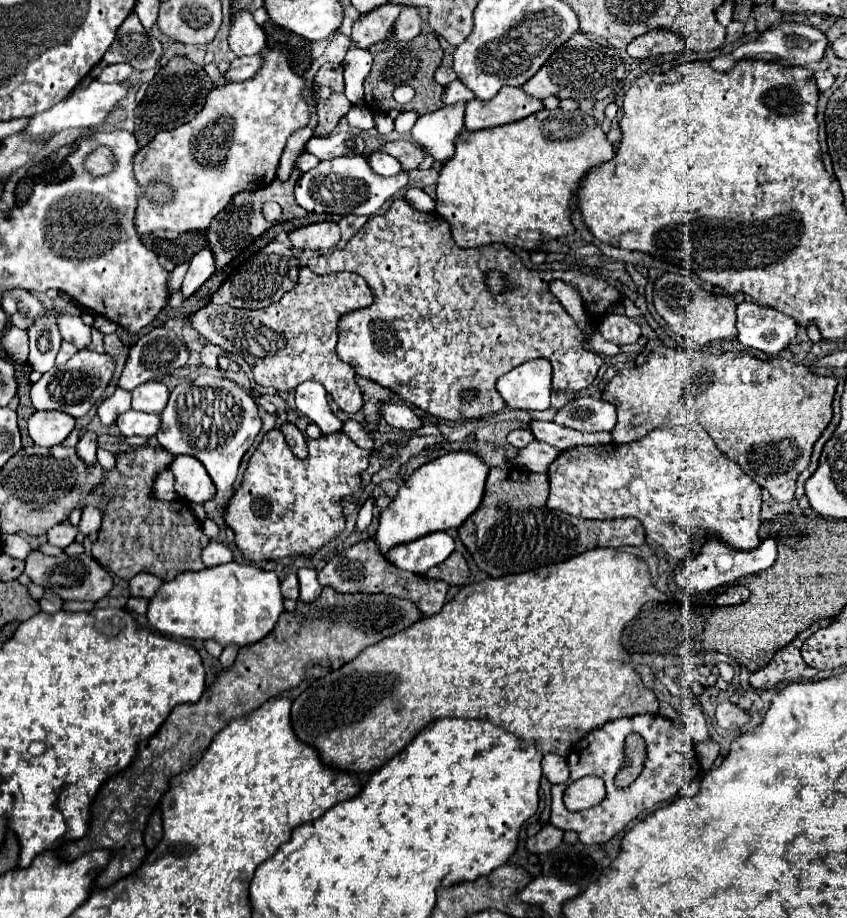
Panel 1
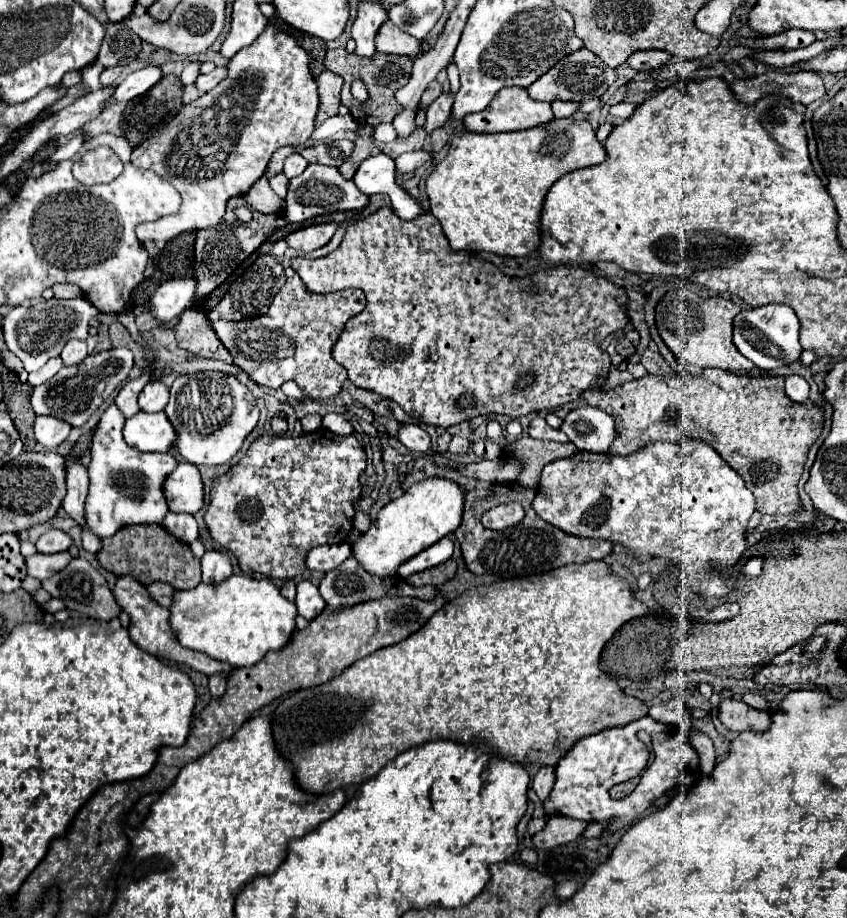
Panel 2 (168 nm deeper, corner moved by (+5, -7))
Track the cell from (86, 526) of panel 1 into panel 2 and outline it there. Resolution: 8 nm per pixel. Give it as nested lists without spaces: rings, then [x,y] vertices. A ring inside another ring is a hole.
[[[111,405],[103,413],[93,435],[91,463],[87,465],[91,483],[85,503],[85,517],[87,529],[99,537],[111,537],[127,525],[161,525],[169,511],[163,497],[163,483],[167,475],[179,465],[171,453],[141,453],[131,449],[123,439],[123,425],[125,417],[115,405]]]

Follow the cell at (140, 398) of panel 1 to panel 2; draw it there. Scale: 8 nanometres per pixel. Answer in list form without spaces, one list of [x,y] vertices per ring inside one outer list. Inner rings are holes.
[[[149,381],[143,391],[139,393],[139,405],[145,413],[157,413],[163,411],[169,401],[169,389],[163,381]]]

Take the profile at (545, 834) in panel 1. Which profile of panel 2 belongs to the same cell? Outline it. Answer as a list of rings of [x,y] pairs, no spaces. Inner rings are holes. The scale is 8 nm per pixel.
[[[553,815],[549,817],[547,825],[533,835],[535,847],[541,849],[553,849],[557,845],[565,845],[569,841],[575,841],[589,823],[581,819],[569,819],[565,815]]]

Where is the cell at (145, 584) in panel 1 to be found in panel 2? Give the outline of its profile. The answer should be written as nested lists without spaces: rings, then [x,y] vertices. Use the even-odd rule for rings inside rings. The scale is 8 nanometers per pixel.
[[[153,583],[147,589],[149,589],[151,597],[155,601],[159,601],[159,605],[163,605],[163,607],[171,607],[173,605],[173,595],[175,595],[177,589],[173,589],[169,583]]]

